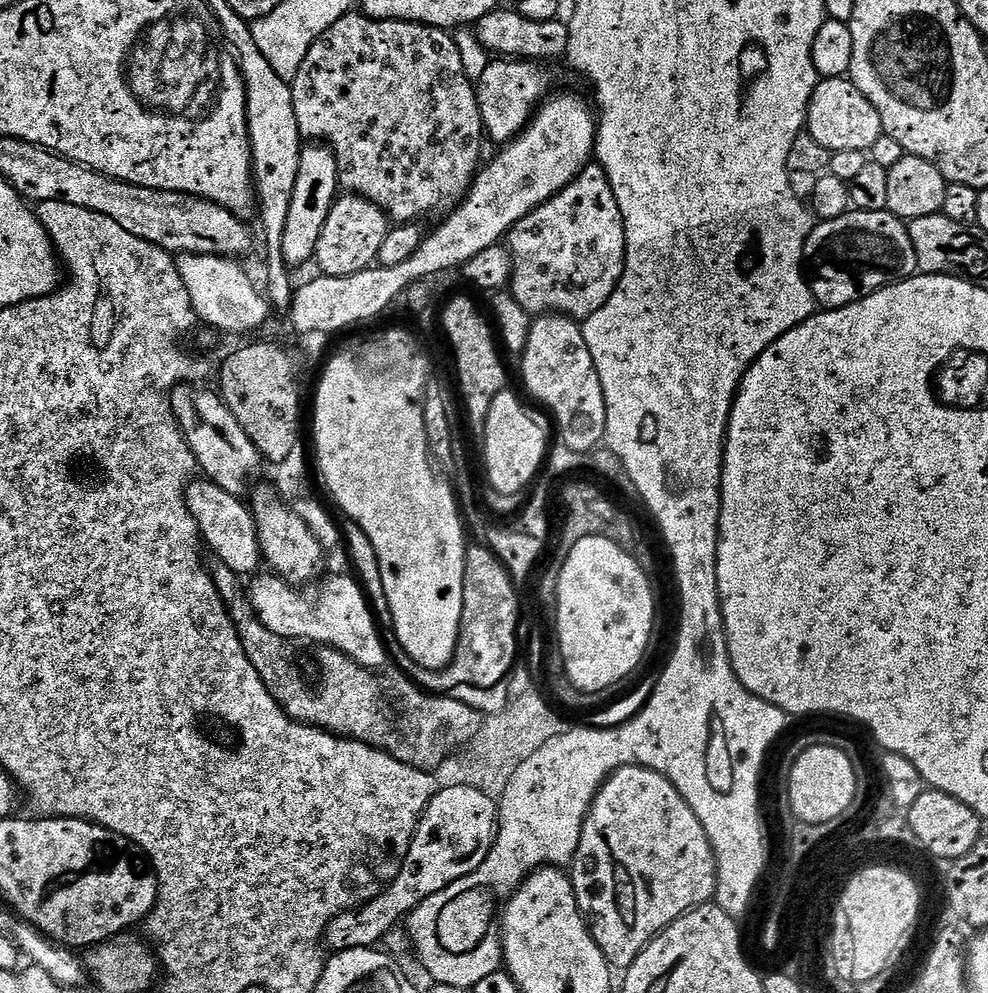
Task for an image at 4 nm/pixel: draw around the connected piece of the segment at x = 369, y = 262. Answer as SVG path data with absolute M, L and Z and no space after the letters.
M358 198L337 199L316 243L314 264L320 267L317 269L326 276L349 276L373 267L377 263L383 240L390 231L389 225L382 222L384 223L383 215L365 201Z

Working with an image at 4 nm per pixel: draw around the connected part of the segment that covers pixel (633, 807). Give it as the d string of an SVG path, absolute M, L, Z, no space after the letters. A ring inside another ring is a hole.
M629 766L613 772L603 787L600 788L600 792L596 796L591 810L588 811L588 817L584 819L582 834L578 842L578 850L576 855L573 856L570 865L570 879L572 882L572 893L576 896L580 913L584 916L588 930L591 932L598 950L602 952L606 962L613 969L627 970L638 958L638 954L642 954L642 950L646 945L653 938L660 935L664 929L669 928L679 916L685 916L692 909L700 907L701 904L709 903L715 897L716 856L712 852L712 846L708 841L704 828L698 822L694 812L690 810L687 802L676 793L676 787L665 779L660 772L654 772L647 766Z

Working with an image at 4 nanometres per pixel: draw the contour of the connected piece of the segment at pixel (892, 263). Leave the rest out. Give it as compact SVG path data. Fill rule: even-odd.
M849 210L833 220L819 221L804 244L806 286L821 309L831 310L857 304L864 296L873 296L879 288L895 284L897 280L917 275L914 246L907 236L908 226L899 216L887 210L883 212L858 212Z

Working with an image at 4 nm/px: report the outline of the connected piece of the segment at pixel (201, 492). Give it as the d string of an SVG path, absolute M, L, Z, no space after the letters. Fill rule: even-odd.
M202 480L199 485L196 484L189 487L185 491L185 509L187 515L194 518L193 525L200 534L207 546L218 556L219 560L232 572L238 574L246 574L252 571L260 564L260 555L258 551L258 542L255 537L252 537L249 532L251 527L251 513L249 509L240 504L240 498L237 495L232 495L209 480Z

